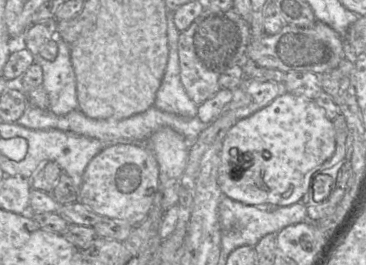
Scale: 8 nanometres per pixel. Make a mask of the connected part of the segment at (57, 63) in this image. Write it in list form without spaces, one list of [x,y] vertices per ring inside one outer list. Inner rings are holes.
[[[54,35],[58,47],[57,56],[46,60],[40,55],[33,55],[34,64],[42,69],[42,87],[49,99],[49,110],[61,116],[78,109],[75,74],[70,58],[70,45],[58,35]]]

